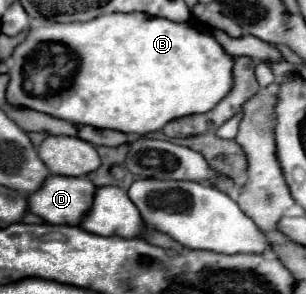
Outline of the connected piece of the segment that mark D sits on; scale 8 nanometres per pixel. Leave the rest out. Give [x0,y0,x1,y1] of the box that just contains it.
[27,175,95,225]

